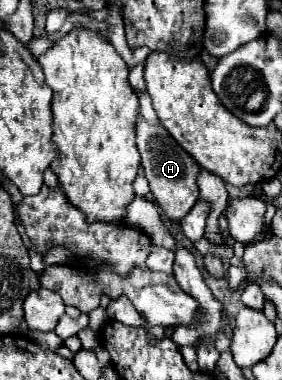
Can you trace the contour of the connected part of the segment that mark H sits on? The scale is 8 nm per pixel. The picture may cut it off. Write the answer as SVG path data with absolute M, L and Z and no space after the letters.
M138 117L138 123L136 123L136 145L138 145L140 157L142 157L144 175L150 181L150 191L154 193L156 203L164 209L164 213L170 219L182 221L190 213L192 205L200 199L198 183L196 183L200 165L196 163L196 159L192 159L190 153L186 153L170 137L170 133L162 125L150 125L142 117Z

